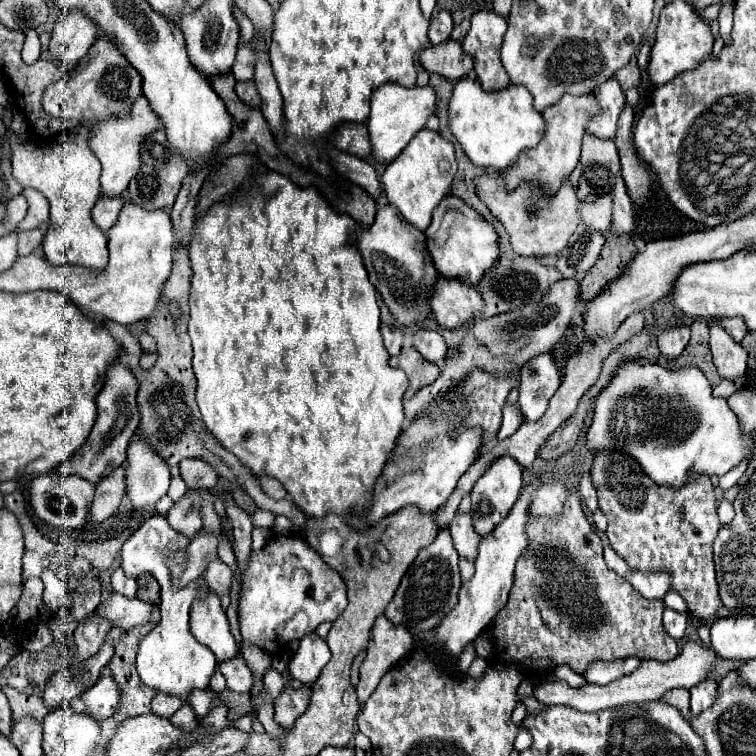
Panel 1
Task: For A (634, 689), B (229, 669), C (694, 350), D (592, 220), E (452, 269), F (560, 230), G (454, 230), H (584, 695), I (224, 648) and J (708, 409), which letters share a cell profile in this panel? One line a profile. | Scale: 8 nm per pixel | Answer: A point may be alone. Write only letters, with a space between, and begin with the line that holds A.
A H
B
C
D
E G
F
I
J

